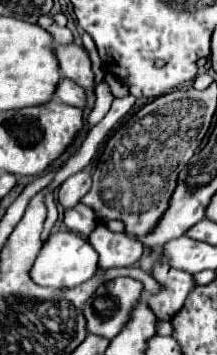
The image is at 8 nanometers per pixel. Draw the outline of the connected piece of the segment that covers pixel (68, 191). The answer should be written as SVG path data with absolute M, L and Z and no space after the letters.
M77 172L69 176L57 190L57 202L63 208L73 208L91 188L91 172Z

